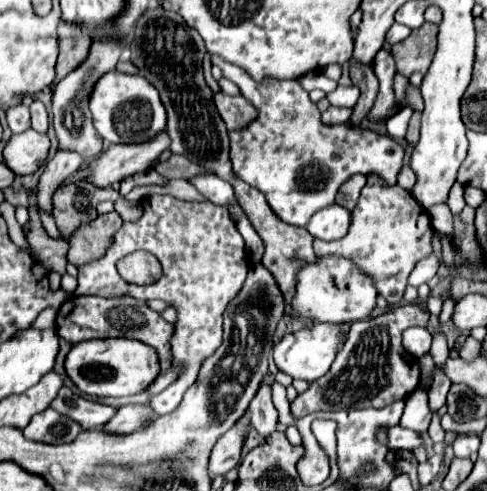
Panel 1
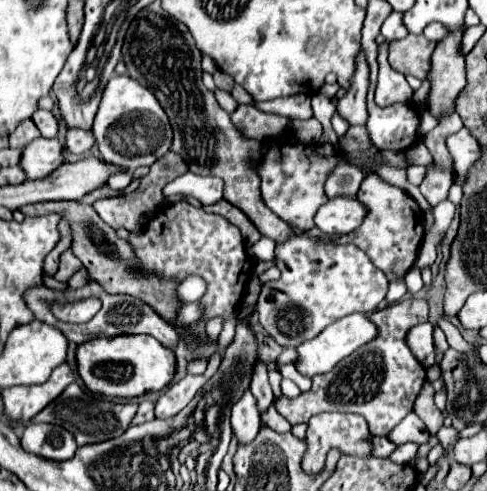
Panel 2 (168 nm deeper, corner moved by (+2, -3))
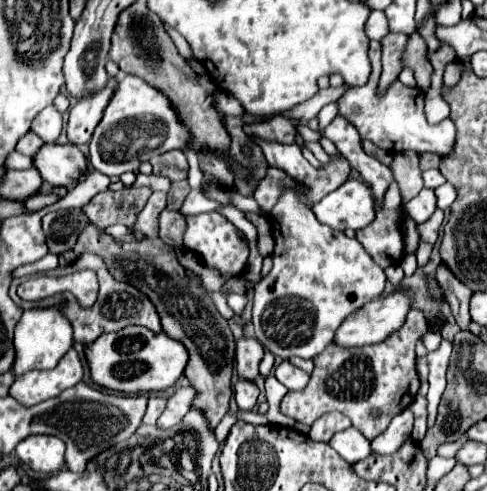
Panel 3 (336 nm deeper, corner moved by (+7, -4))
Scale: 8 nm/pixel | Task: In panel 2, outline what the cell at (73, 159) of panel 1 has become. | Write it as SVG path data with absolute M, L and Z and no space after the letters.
M67 130L65 150L67 150L69 154L83 154L83 152L87 152L93 144L95 144L93 134L89 134L89 132L85 132L85 130Z

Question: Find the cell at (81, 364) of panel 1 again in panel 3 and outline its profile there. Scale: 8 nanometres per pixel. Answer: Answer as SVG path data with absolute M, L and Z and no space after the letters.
M128 325L120 331L100 335L92 345L86 347L86 361L94 383L104 389L118 393L140 393L140 391L162 391L172 387L184 373L188 363L188 349L166 333L152 333L146 327Z

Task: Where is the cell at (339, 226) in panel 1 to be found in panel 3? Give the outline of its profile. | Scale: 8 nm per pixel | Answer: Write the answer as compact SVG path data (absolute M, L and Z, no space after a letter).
M346 179L336 191L328 193L314 207L314 215L332 229L362 229L376 217L374 195L366 181Z

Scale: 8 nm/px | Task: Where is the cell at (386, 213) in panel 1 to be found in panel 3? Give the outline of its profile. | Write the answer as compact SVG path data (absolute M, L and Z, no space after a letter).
M392 181L384 197L384 207L376 209L376 219L356 233L356 239L382 269L386 269L388 265L396 265L404 259L404 241L398 227L402 223L400 203L402 197L398 191L398 183Z

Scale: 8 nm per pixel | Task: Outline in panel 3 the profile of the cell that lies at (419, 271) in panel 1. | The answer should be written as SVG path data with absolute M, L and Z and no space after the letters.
M436 209L436 213L434 213L426 223L418 225L420 239L424 239L424 241L428 241L428 243L436 243L442 221L444 221L444 213L442 213L442 209Z

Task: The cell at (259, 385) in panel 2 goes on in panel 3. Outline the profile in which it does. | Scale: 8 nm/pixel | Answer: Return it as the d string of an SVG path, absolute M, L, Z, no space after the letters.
M240 337L236 341L236 371L240 377L254 381L258 377L258 363L264 355L262 345L256 339Z

